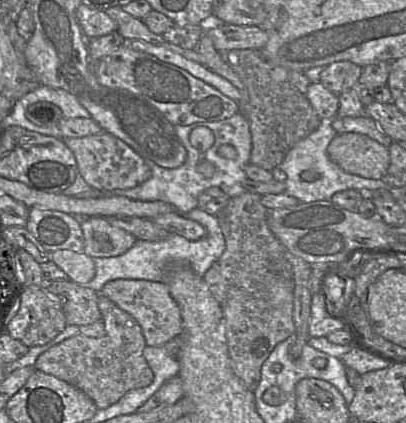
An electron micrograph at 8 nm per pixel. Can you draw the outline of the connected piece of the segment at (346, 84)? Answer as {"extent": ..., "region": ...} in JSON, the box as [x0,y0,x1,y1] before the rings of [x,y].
{"extent":[320,61,363,95],"region":[[[350,61],[334,62],[326,66],[320,76],[320,82],[328,90],[339,95],[358,86],[363,67]]]}

